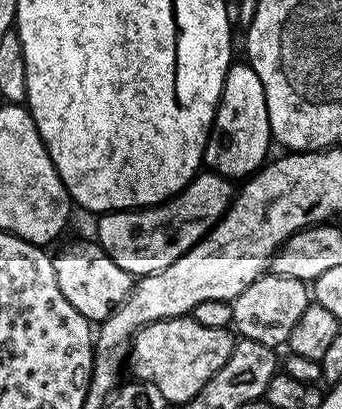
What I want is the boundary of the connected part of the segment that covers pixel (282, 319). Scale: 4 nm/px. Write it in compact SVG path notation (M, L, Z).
M268 271L249 286L245 286L245 290L241 290L241 294L237 294L237 298L231 301L233 306L231 323L234 331L242 339L261 342L265 346L278 349L286 345L289 334L293 334L293 326L297 326L301 314L305 314L308 303L309 288L304 281L285 278Z

